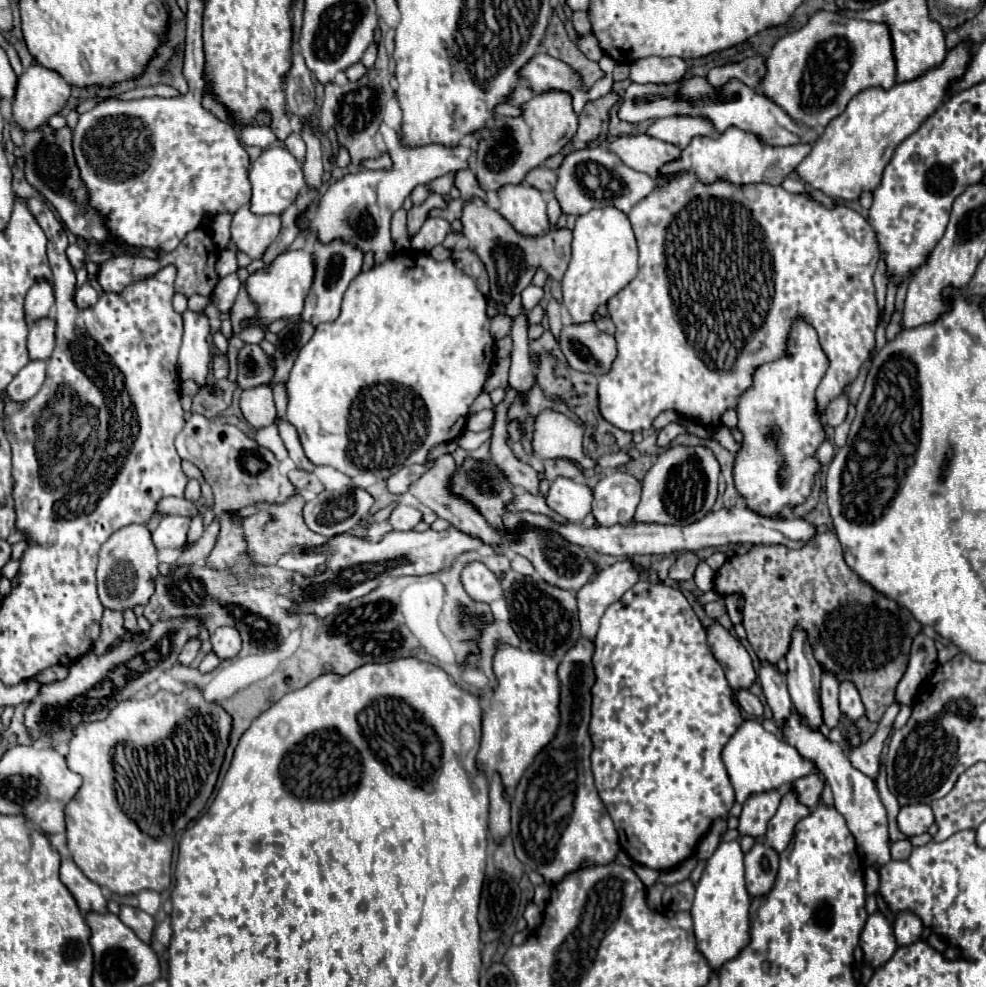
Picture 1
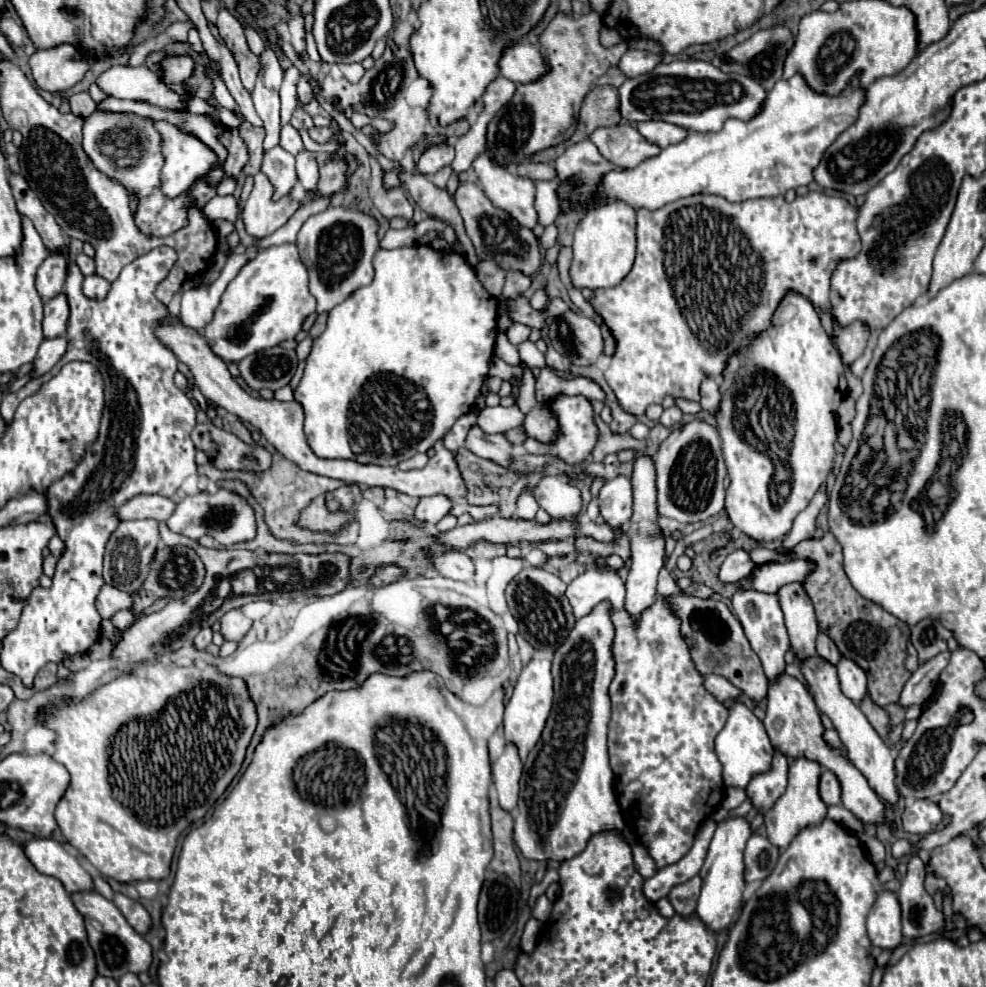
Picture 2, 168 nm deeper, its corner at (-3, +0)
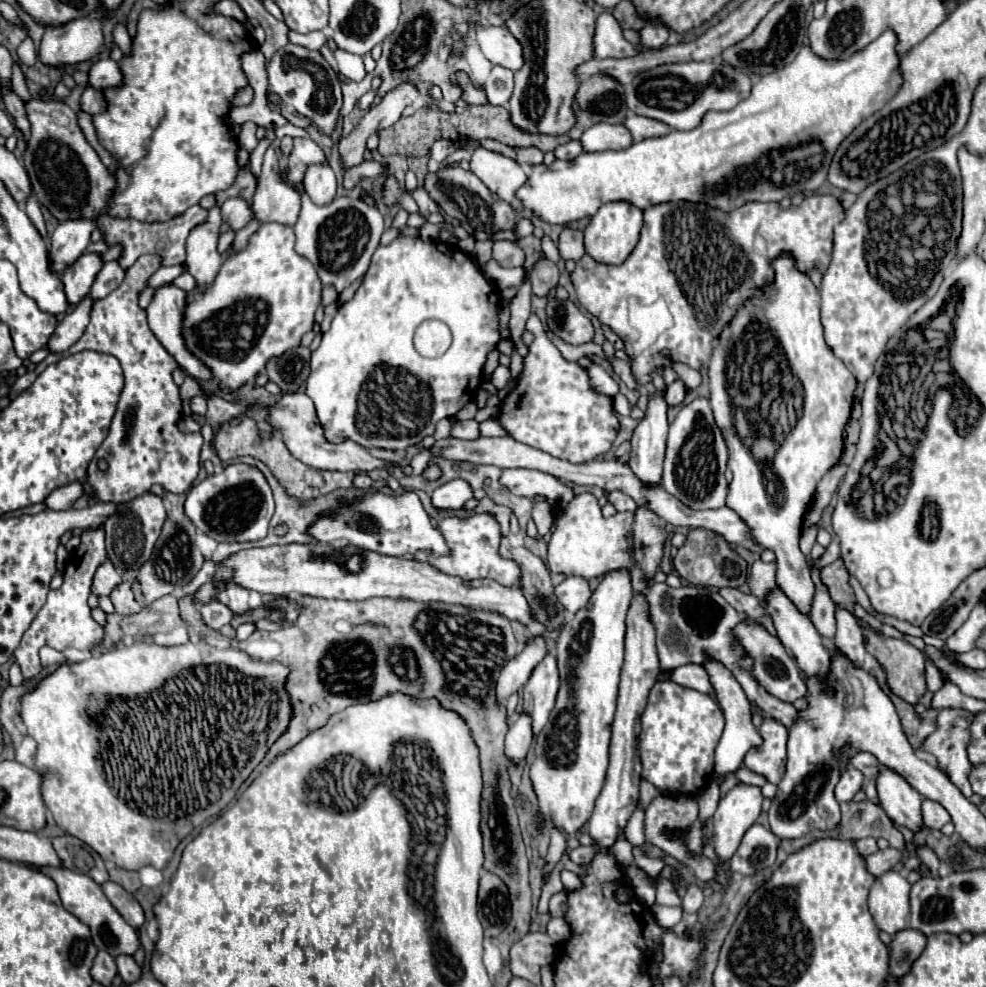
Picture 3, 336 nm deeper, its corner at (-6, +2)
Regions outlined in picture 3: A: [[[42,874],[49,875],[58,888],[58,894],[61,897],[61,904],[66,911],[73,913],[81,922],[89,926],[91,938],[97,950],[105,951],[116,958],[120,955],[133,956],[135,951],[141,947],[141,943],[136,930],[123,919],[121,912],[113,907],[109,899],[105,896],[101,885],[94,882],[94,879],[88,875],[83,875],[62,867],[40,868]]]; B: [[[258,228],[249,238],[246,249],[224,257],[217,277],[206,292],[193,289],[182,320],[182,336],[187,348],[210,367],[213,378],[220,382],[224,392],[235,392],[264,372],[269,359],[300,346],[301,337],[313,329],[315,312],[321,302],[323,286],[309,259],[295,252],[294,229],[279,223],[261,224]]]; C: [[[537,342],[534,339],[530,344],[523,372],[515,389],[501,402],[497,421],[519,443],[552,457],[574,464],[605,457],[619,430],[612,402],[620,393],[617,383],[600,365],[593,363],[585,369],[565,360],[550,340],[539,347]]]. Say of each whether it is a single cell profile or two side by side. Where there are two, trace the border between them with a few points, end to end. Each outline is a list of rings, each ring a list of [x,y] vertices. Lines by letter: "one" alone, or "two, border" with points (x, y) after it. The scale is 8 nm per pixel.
A: one
B: one
C: two, border (587, 369), (586, 372), (590, 386), (596, 392), (611, 398)

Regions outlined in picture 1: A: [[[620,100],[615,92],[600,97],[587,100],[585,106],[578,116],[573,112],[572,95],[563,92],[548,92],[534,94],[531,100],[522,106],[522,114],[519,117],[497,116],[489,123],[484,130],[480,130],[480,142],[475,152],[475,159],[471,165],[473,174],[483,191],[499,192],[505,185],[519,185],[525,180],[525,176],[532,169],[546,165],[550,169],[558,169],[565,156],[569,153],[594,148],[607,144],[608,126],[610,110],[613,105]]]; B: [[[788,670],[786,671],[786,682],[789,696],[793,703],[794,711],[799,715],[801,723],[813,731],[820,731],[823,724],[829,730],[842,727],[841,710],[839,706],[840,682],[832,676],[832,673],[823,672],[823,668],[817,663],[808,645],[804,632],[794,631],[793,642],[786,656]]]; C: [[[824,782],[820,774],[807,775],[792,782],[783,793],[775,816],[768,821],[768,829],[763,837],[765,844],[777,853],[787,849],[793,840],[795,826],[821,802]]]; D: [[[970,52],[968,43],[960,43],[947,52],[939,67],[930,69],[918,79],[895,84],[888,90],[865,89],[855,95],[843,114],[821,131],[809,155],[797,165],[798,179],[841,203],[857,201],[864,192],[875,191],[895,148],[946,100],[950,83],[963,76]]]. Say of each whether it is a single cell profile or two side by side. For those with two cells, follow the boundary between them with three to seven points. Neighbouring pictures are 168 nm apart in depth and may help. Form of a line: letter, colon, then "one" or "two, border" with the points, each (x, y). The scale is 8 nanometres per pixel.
A: two, border (578, 116), (576, 131), (571, 140), (561, 150), (550, 156), (544, 164)
B: two, border (823, 672), (820, 677), (819, 689), (823, 723)
C: two, border (788, 789), (798, 800), (809, 810)
D: one

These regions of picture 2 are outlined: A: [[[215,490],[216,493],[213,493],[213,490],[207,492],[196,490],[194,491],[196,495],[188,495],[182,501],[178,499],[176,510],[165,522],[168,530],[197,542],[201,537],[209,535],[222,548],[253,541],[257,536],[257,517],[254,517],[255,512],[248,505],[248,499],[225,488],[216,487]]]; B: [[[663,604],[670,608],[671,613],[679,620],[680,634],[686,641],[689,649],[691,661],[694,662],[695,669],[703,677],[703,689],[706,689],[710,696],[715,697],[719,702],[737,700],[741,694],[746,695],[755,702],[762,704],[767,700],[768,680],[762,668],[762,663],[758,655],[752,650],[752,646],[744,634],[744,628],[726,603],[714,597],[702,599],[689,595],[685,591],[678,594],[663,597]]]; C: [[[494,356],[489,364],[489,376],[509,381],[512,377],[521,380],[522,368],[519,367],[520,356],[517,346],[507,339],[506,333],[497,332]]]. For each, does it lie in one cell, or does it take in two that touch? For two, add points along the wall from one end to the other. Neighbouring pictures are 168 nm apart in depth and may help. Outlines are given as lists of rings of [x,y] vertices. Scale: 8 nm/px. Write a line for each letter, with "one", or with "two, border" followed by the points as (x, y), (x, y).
A: one
B: two, border (702, 675), (707, 673), (721, 675), (729, 680), (741, 693)
C: two, border (494, 356), (499, 356), (505, 362), (518, 366)

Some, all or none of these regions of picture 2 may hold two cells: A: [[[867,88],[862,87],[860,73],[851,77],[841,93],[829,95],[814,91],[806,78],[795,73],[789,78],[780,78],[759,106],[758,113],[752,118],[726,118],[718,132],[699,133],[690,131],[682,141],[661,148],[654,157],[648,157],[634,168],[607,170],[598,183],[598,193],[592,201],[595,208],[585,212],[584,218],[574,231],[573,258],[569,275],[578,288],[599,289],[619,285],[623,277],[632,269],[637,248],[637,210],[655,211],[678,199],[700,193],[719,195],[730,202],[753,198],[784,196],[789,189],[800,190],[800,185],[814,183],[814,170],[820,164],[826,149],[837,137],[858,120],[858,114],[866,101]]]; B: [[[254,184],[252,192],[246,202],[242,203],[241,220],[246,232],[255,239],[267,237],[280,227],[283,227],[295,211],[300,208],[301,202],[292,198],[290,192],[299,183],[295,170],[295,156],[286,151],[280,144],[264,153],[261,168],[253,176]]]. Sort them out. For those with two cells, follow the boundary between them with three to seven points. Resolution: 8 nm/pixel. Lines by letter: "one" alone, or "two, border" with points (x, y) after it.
A: two, border (595, 208), (603, 204), (612, 203), (615, 200), (622, 200), (636, 210)
B: two, border (260, 169), (273, 184), (273, 196), (275, 198), (287, 192), (289, 193)

